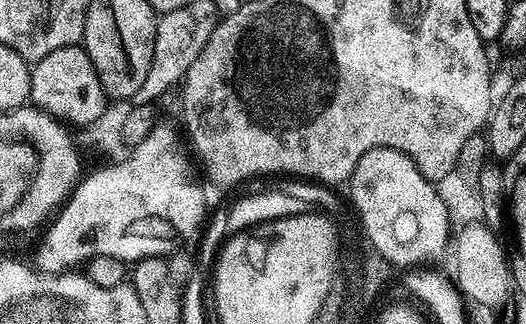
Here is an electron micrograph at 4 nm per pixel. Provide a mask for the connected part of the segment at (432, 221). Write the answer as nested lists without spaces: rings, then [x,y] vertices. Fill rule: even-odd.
[[[374,148],[358,160],[350,179],[352,202],[360,213],[364,234],[369,238],[371,249],[376,251],[393,267],[424,268],[428,262],[436,262],[445,257],[450,246],[450,225],[447,206],[439,195],[437,187],[414,164],[410,156],[390,148]]]

